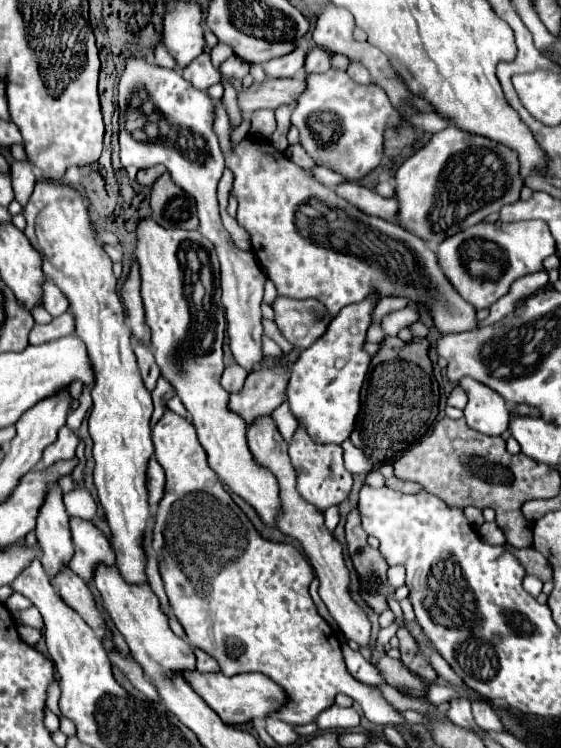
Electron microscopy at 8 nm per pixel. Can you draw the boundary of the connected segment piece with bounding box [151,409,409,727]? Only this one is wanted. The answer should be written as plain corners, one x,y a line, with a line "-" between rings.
165,409
165,415
153,427
151,435
155,457
167,475
165,493
155,515
153,549
159,557
159,573
165,583
171,611
181,621
189,641
213,655
221,665
221,673
227,677
257,671
275,681
289,699
283,705
283,715
277,719
289,725
307,725
315,721
321,711
333,705
337,693
345,693
361,705
363,715
371,723
409,727
405,717
383,697
377,687
357,681
347,671
341,655
341,643
327,621
317,613
309,595
309,585
315,579
313,567
293,545
265,541
255,531
245,513
233,503
215,471
207,465
207,455
197,441
193,423
179,417
171,409

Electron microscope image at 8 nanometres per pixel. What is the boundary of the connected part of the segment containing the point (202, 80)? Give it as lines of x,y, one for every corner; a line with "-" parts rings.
201,53
197,59
193,59
193,63
189,63
189,67
183,69
183,77
195,89
201,89
201,91
221,81
221,73
211,65
209,53

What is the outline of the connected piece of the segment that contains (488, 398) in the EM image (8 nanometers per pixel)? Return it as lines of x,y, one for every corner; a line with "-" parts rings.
461,379
459,385
469,397
465,407
465,419
469,427
485,435
501,435
509,425
509,409
497,391
477,383
475,379

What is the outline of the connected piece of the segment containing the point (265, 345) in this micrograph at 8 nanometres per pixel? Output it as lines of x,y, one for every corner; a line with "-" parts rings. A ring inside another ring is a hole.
269,337
262,338
262,351
265,355
278,359
283,356
281,348

